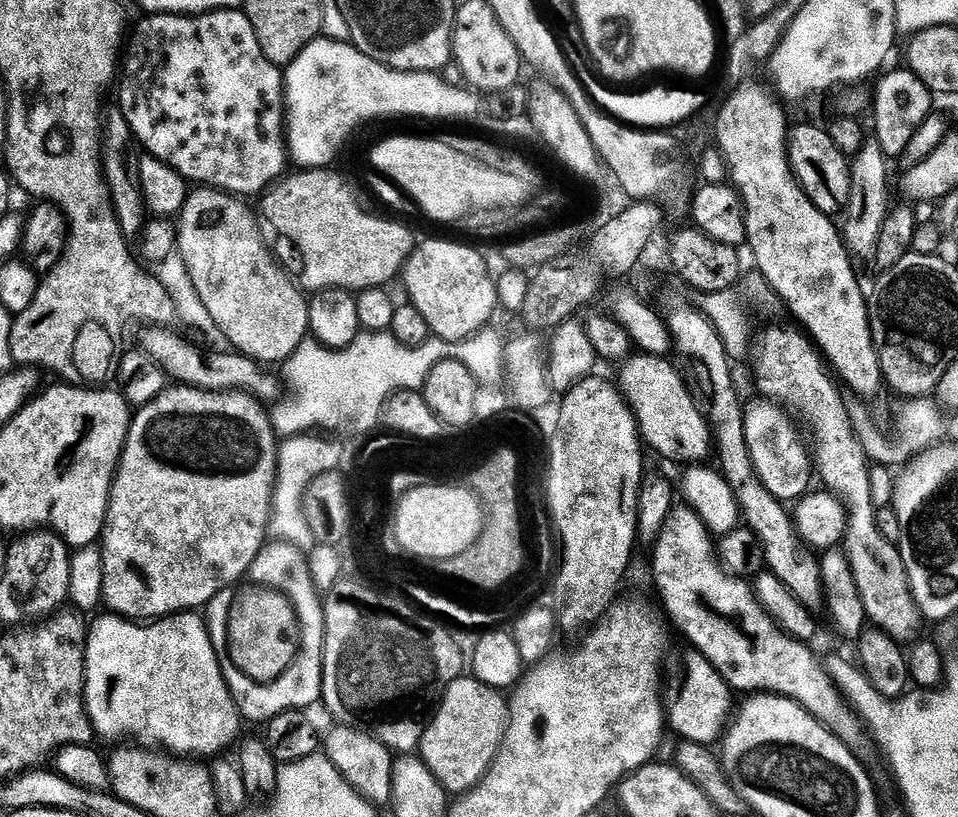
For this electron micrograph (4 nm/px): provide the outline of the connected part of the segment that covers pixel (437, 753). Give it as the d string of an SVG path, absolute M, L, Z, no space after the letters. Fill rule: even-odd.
M465 674L449 682L443 695L438 700L436 713L431 713L427 721L424 736L418 740L418 756L422 763L432 772L434 779L444 788L445 793L467 794L480 783L488 772L489 766L500 752L500 744L504 740L504 732L508 729L510 704L503 700L497 689L486 686L481 680Z

